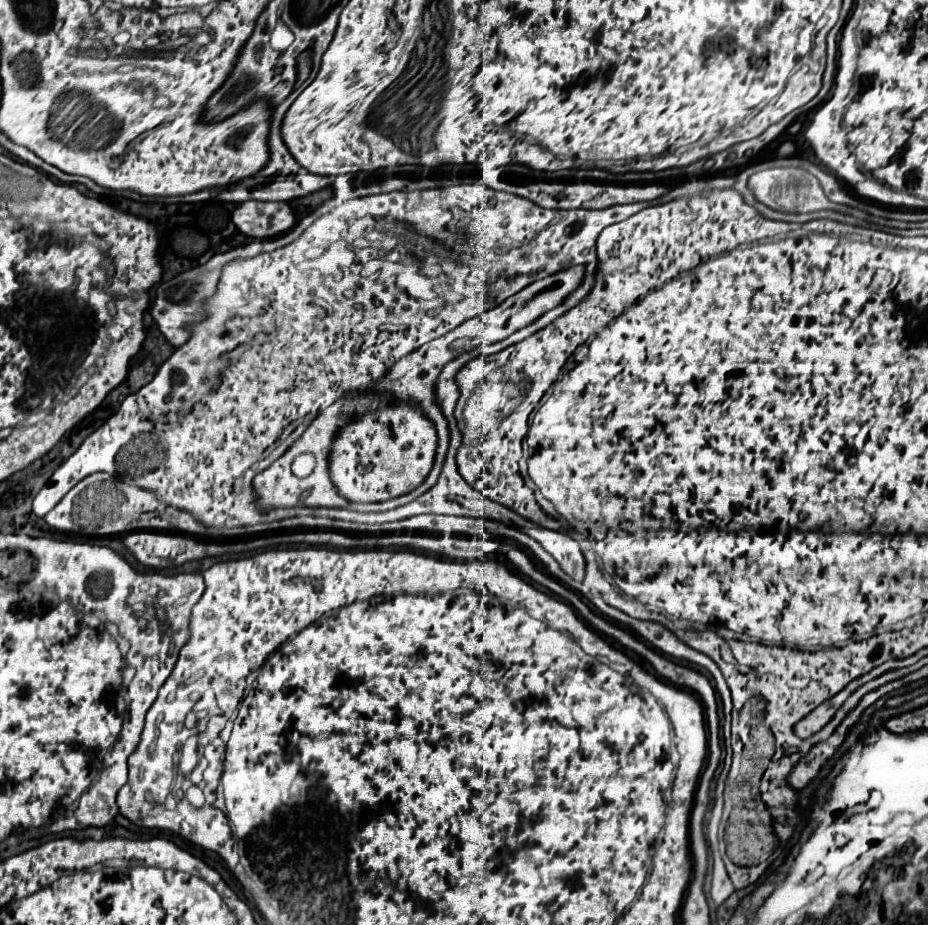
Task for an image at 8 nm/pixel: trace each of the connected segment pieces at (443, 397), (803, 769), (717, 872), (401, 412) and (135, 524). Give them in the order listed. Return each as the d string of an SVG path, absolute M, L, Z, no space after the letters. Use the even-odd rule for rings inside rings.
M507 337L506 339L490 346L479 346L473 351L464 353L458 358L453 359L453 361L449 361L449 363L443 367L443 371L439 373L437 383L435 383L435 399L437 399L437 403L439 403L439 407L441 407L441 413L443 413L443 417L447 419L447 423L449 423L449 425L453 425L453 423L455 423L453 409L455 409L457 393L459 393L459 389L455 387L455 379L453 379L455 375L453 375L453 373L455 373L461 365L465 365L465 363L468 363L470 360L481 354L491 355L507 348L510 345L511 341L509 341L509 337Z
M835 731L825 743L815 745L791 771L789 785L793 789L805 789L821 771L821 767L827 765L827 761L835 755L839 745L845 741L845 731Z
M713 859L713 885L711 885L711 899L715 905L725 903L735 893L735 887L727 875L723 859Z
M387 405L351 421L339 431L329 457L333 483L349 501L375 503L399 497L415 489L427 477L433 465L435 447L437 437L433 423L423 417L421 411L403 405Z
M93 473L79 481L59 505L45 515L49 527L57 531L73 531L85 535L115 535L131 531L165 531L205 537L205 527L187 511L163 503L153 491L125 485L109 473Z

